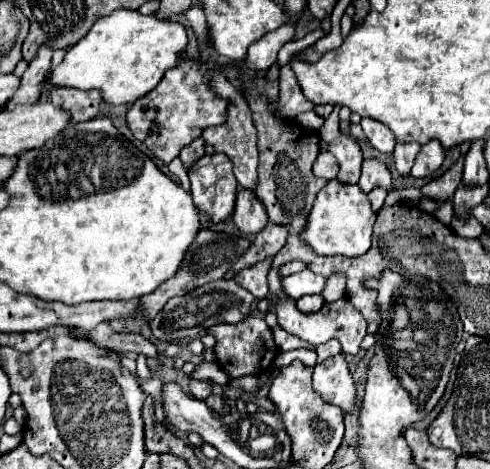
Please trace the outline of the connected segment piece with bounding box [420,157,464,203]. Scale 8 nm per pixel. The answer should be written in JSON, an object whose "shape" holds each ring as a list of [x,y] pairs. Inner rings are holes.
{"shape":[[[460,157],[442,177],[426,183],[426,185],[420,189],[422,195],[424,195],[426,199],[436,201],[436,203],[442,203],[442,201],[450,199],[452,193],[456,191],[456,187],[460,185],[460,181],[462,181],[462,163],[464,163],[464,161],[462,161],[462,157]]]}

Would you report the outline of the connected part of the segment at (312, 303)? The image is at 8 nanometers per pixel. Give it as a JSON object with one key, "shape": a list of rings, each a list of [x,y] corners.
{"shape":[[[320,294],[305,295],[296,301],[297,307],[304,313],[313,313],[322,308],[324,299]]]}

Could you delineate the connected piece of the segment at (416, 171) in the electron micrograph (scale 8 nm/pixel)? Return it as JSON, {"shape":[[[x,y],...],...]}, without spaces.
{"shape":[[[428,141],[426,145],[422,145],[422,151],[416,157],[416,163],[412,167],[412,177],[416,179],[424,179],[428,175],[432,175],[444,159],[444,149],[438,141]]]}

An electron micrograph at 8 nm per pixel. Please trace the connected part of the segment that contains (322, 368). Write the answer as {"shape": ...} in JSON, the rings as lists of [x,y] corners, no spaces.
{"shape":[[[342,353],[318,363],[312,373],[312,383],[314,391],[320,393],[326,403],[340,407],[344,413],[354,411],[356,385]]]}

